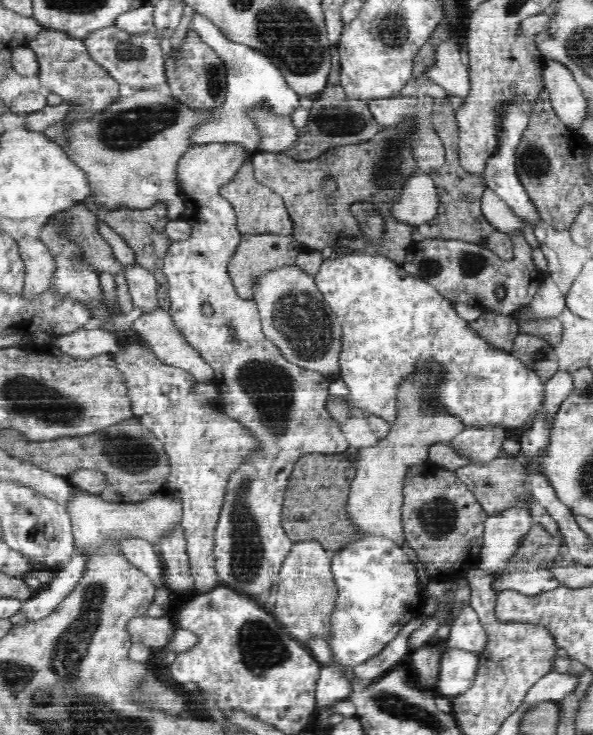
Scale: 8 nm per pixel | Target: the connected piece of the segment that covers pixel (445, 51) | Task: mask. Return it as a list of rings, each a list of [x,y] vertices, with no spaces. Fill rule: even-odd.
[[[452,40],[436,46],[434,66],[426,70],[426,77],[442,86],[448,95],[460,98],[466,96],[470,88],[469,74],[462,44]]]

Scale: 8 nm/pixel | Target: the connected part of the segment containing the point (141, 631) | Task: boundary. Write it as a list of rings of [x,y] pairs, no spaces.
[[[170,616],[134,617],[128,622],[128,633],[130,634],[131,644],[143,644],[149,646],[153,651],[164,651],[164,646],[177,629],[174,620]]]

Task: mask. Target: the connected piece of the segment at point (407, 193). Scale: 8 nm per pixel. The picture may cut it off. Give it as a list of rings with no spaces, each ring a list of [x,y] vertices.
[[[418,170],[404,184],[400,200],[392,206],[392,215],[396,221],[416,227],[430,222],[438,214],[438,204],[434,181]]]

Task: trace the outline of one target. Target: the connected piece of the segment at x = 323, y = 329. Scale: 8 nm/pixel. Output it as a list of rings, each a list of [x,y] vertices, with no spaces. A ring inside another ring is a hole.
[[[295,263],[262,271],[251,284],[253,301],[257,304],[263,333],[281,349],[290,362],[318,371],[332,378],[339,373],[342,354],[342,325],[334,318],[325,298],[315,283],[315,277],[302,272]]]

